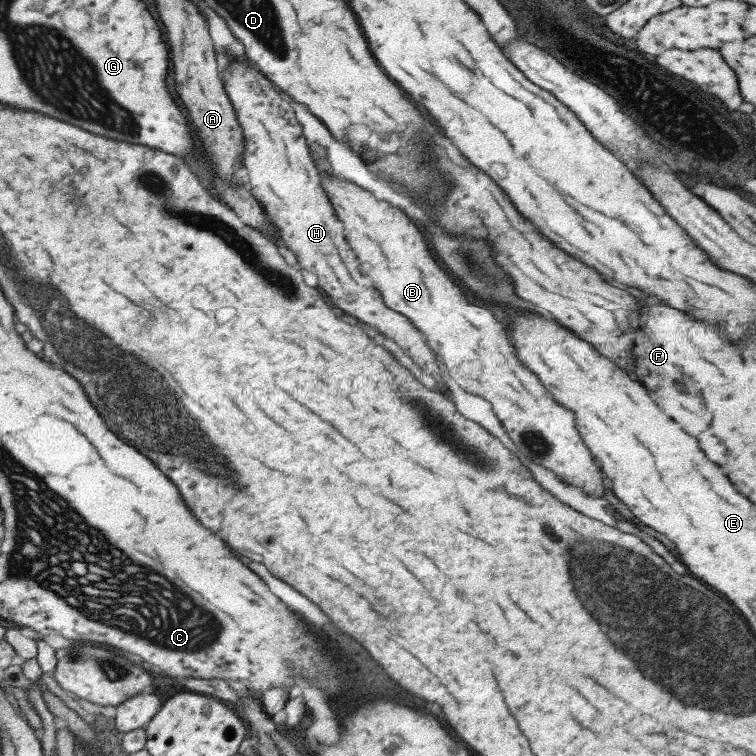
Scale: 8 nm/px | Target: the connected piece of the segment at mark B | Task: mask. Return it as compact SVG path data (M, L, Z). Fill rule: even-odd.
M326 172L321 173L321 188L325 190L331 202L335 216L343 224L345 240L351 244L351 250L357 252L355 256L359 260L359 272L371 279L387 308L405 316L410 320L410 324L419 330L426 345L439 360L443 371L449 374L449 378L453 378L453 382L461 386L465 392L481 396L491 404L497 420L505 428L505 434L521 454L525 454L535 464L553 470L557 478L563 478L565 482L581 488L585 495L604 497L601 496L601 474L597 466L593 466L591 452L583 446L583 442L577 436L573 412L557 406L551 400L551 396L547 396L548 392L543 388L543 384L537 382L537 378L517 362L517 356L513 356L515 352L507 342L503 326L491 316L491 312L481 306L467 304L461 288L437 266L433 254L427 250L427 242L421 236L419 228L413 222L409 222L409 218L401 210L393 208L385 200L375 200L371 192L351 184L349 180L339 180Z

